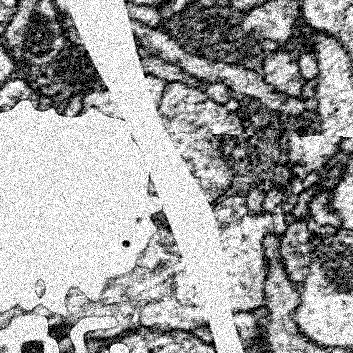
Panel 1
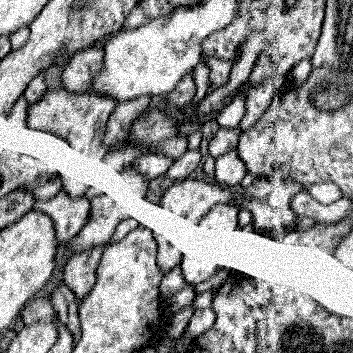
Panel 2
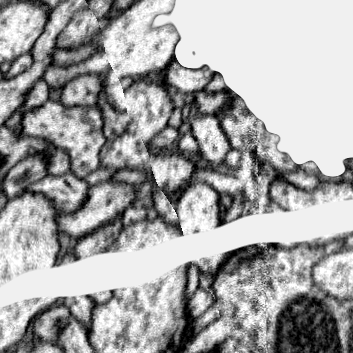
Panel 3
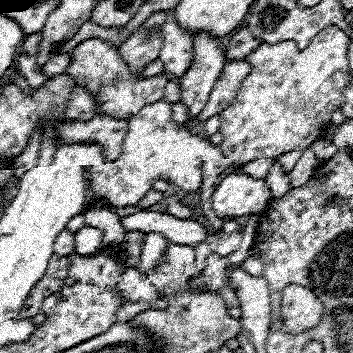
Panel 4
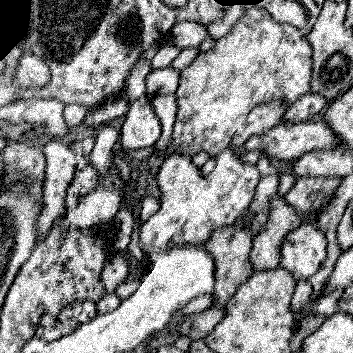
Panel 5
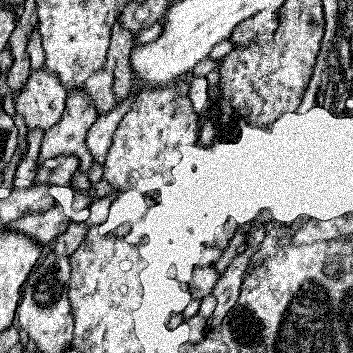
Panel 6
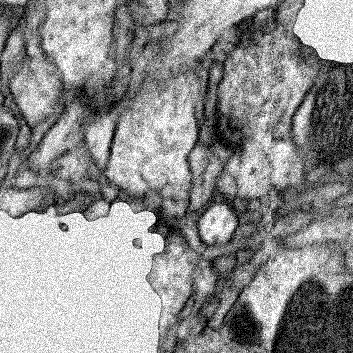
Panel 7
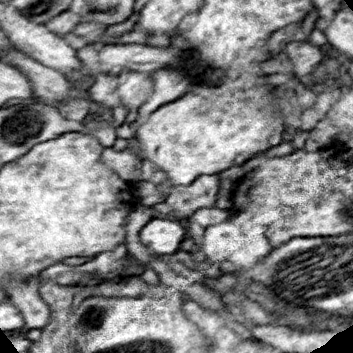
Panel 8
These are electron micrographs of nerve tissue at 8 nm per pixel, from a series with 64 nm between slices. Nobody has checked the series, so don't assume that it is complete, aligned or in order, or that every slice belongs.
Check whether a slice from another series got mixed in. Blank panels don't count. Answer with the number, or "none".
1

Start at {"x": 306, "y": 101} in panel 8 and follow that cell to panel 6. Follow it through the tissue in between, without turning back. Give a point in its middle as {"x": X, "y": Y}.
{"x": 143, "y": 38}

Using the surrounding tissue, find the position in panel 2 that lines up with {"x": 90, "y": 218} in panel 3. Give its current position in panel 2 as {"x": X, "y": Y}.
{"x": 86, "y": 233}

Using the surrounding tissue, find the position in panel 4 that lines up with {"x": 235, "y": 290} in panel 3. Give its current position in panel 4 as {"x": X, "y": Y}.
{"x": 298, "y": 207}

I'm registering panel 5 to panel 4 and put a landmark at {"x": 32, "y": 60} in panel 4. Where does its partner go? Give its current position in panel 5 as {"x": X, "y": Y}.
{"x": 312, "y": 306}

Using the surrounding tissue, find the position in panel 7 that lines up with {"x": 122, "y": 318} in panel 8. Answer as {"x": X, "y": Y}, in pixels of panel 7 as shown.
{"x": 261, "y": 303}

